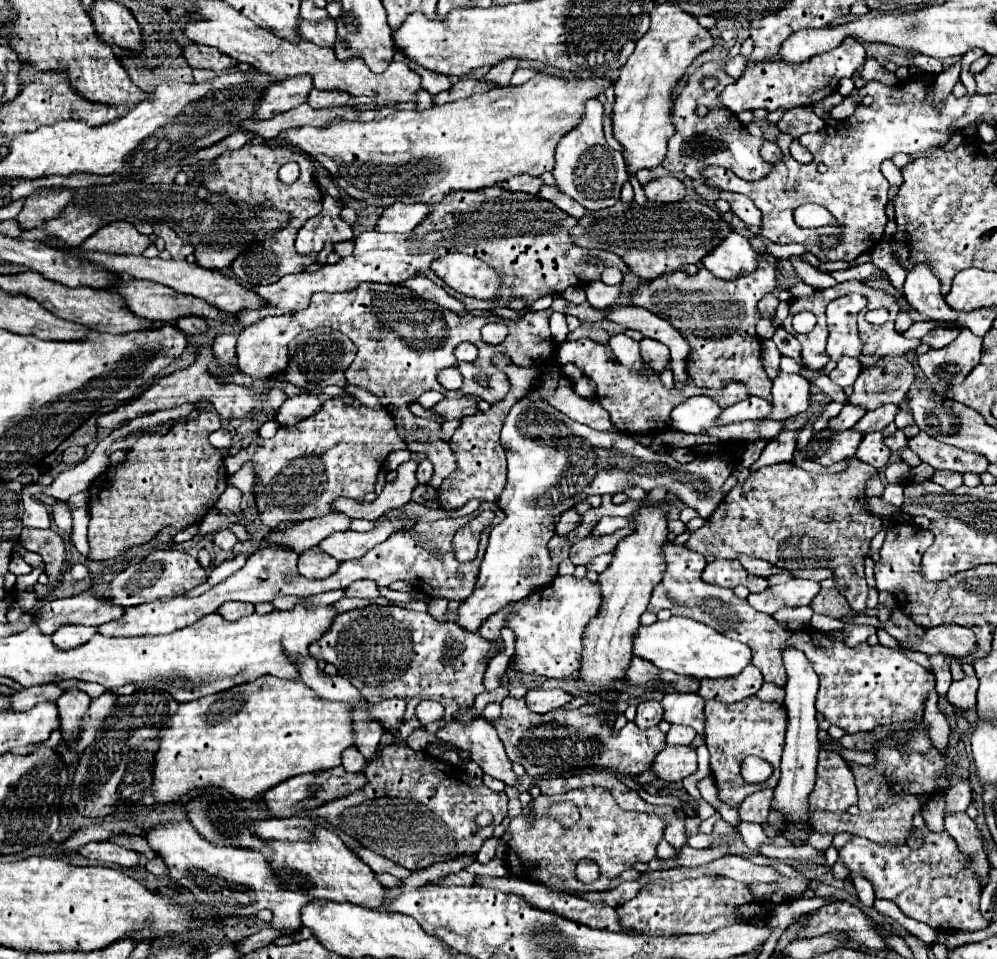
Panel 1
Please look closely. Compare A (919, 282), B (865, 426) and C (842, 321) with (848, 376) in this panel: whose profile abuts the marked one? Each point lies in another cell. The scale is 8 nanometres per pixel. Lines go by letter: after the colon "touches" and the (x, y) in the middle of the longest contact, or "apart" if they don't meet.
A: apart
B: apart
C: touches (848, 356)

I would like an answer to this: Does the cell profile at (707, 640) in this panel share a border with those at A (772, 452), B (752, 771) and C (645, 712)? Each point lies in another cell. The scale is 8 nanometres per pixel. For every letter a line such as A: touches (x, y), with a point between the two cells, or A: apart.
A: apart
B: apart
C: apart

